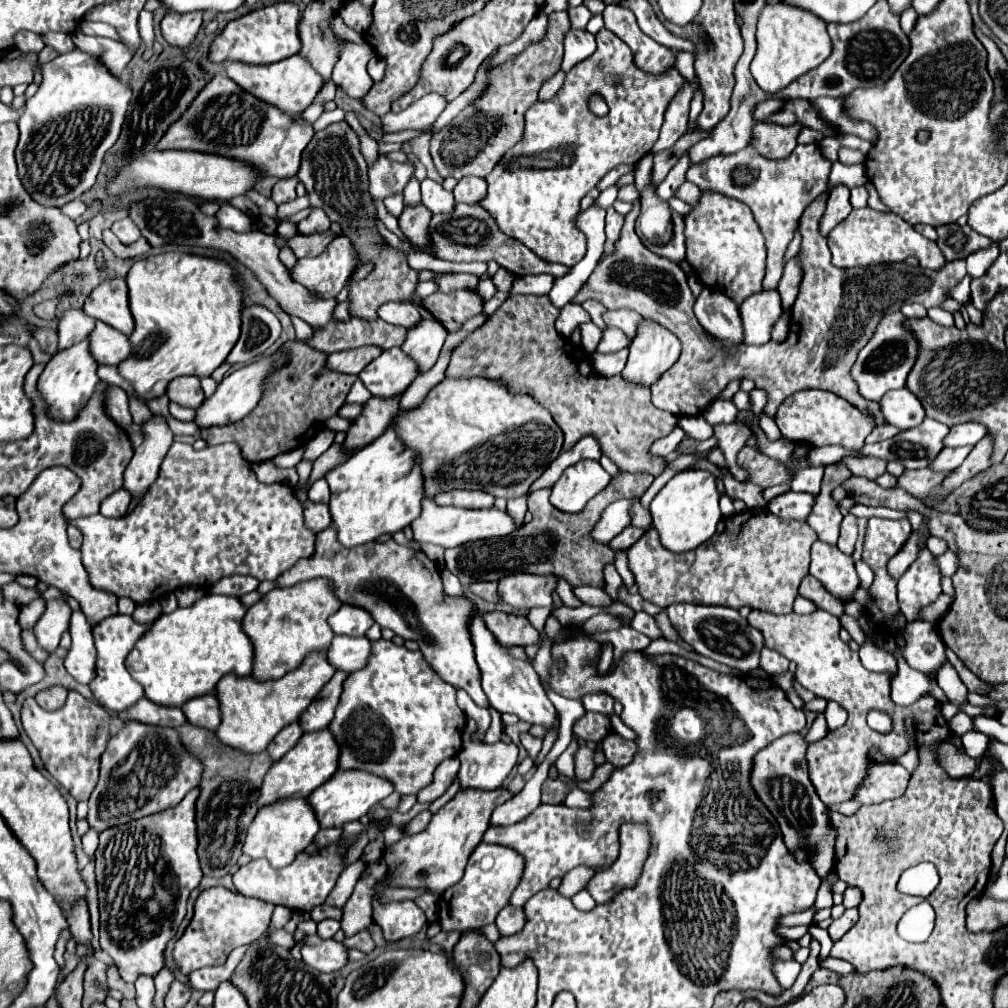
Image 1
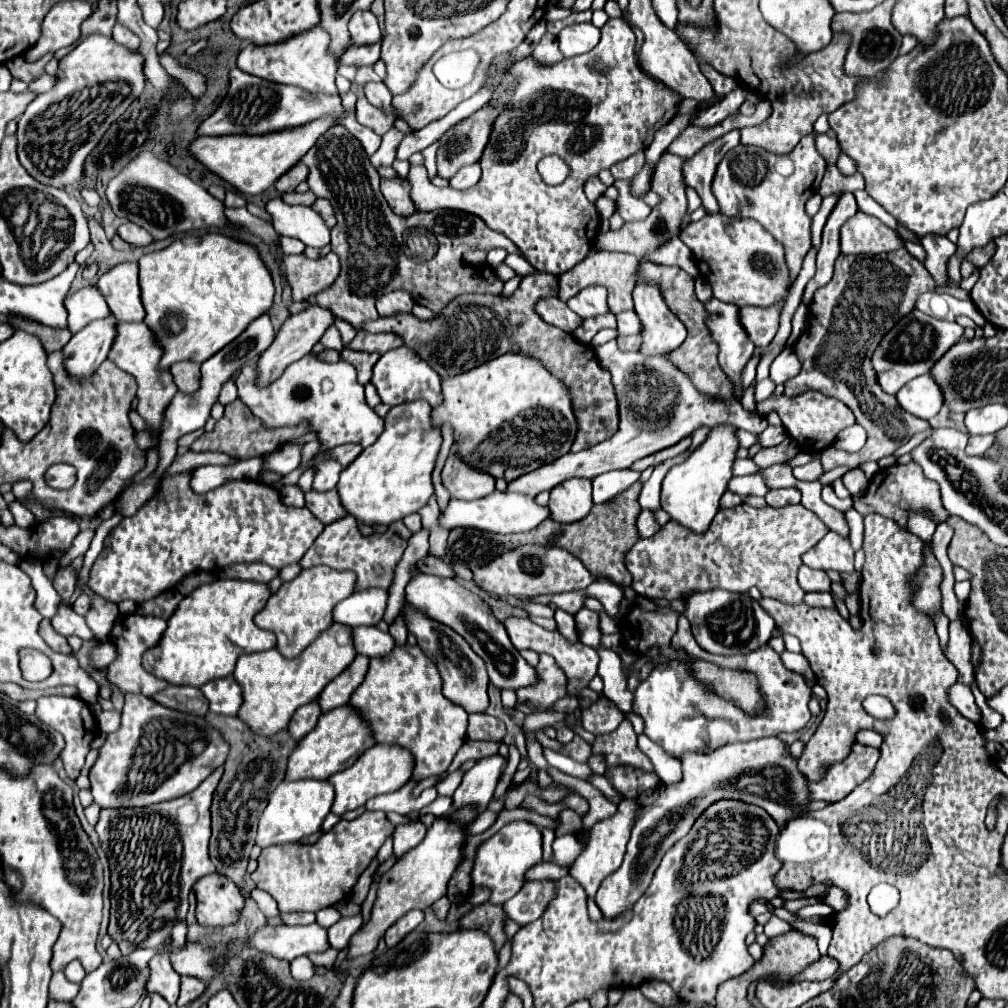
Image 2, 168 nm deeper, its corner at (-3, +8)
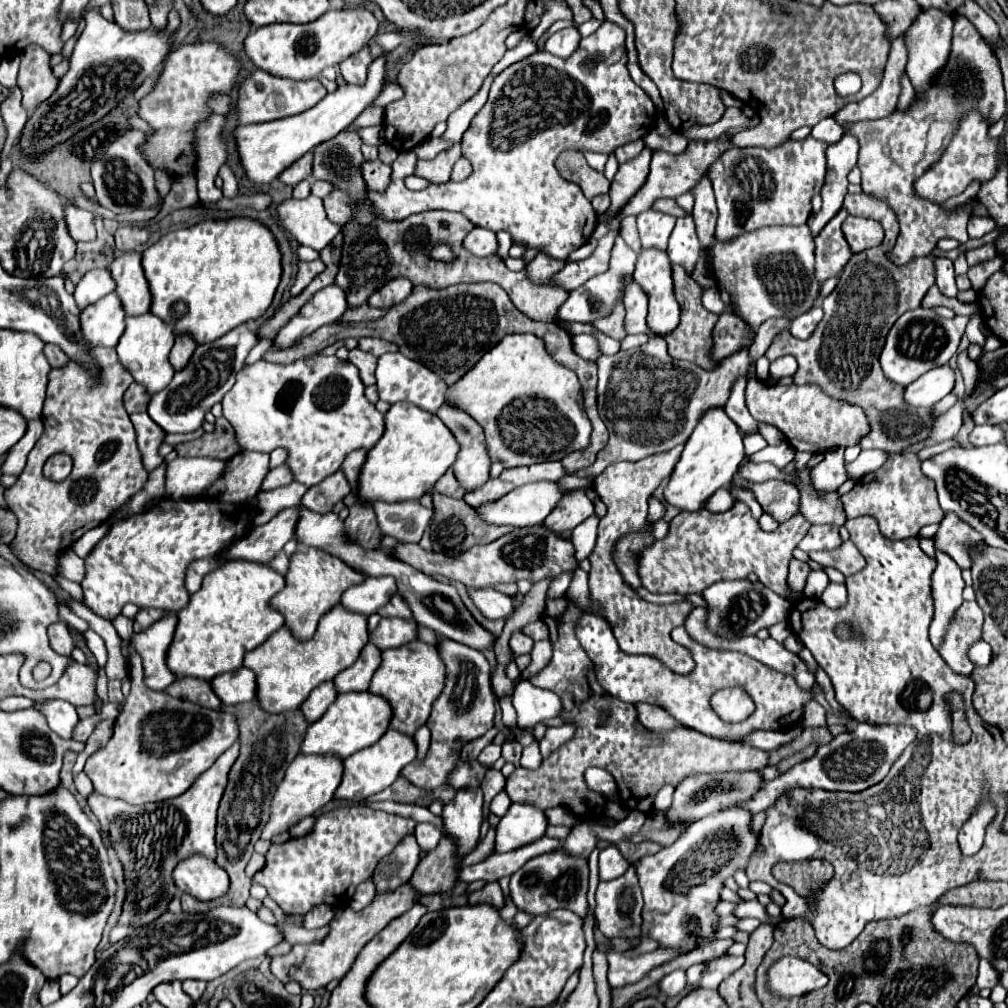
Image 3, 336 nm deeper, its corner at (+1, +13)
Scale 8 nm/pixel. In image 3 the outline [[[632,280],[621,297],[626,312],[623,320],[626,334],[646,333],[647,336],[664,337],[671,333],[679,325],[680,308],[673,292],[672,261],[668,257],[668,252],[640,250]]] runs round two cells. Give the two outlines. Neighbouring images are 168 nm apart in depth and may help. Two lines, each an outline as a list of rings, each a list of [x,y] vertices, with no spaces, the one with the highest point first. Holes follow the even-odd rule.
[[[654,249],[640,250],[636,259],[635,270],[632,273],[632,280],[638,283],[639,287],[647,294],[648,315],[646,317],[647,327],[654,333],[654,336],[664,337],[673,331],[680,322],[679,303],[673,292],[672,261],[667,251]]]
[[[630,282],[626,292],[622,293],[621,300],[626,312],[623,320],[626,334],[646,333],[647,336],[654,336],[647,327],[648,298],[643,288],[639,287],[638,283]]]

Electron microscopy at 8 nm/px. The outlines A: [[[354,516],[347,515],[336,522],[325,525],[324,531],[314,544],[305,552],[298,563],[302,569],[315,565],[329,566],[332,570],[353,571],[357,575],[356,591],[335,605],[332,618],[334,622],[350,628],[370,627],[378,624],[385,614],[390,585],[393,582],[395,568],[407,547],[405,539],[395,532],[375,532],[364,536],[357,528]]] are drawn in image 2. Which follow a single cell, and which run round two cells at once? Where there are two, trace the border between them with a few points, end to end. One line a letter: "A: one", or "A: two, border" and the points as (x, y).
A: two, border (387, 589), (368, 587), (356, 591)

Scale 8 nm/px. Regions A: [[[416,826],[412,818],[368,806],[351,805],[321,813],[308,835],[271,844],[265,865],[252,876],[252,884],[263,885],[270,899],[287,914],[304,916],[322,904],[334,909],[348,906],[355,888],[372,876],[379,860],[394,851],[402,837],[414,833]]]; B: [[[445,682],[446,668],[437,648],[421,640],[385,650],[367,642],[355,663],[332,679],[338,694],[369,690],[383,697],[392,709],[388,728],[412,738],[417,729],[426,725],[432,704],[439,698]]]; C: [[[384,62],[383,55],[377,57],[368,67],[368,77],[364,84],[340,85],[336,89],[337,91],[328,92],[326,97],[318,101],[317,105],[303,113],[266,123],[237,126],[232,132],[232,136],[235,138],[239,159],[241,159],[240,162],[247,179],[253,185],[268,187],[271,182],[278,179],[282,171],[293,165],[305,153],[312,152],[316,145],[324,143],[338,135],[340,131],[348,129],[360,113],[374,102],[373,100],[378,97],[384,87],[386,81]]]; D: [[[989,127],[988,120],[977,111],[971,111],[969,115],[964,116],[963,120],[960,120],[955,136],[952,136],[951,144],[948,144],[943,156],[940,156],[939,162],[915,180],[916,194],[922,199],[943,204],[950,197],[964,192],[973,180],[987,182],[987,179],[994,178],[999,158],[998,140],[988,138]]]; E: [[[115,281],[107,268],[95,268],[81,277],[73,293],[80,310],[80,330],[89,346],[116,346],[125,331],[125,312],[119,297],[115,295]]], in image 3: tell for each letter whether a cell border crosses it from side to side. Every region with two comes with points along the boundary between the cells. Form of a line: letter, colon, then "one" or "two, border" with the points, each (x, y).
A: one
B: two, border (380, 650), (379, 664), (368, 682), (368, 689)
C: one
D: one
E: two, border (113, 292), (109, 292), (80, 310)

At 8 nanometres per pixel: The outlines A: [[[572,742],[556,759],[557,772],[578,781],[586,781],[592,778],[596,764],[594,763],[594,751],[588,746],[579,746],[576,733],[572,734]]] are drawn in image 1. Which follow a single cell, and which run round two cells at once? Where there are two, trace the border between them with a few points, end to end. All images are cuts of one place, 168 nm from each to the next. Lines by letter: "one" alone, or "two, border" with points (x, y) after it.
A: two, border (579, 746), (573, 755), (573, 771), (575, 776)

